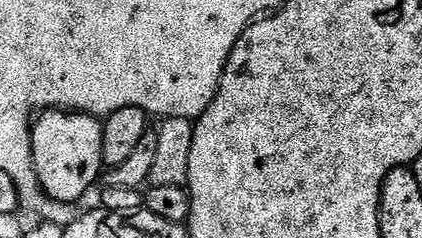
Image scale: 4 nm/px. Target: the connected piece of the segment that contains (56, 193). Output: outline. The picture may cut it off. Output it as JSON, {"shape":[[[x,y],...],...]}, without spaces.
{"shape":[[[69,110],[42,111],[31,127],[31,151],[44,192],[53,201],[79,202],[105,170],[103,122],[91,114]]]}

